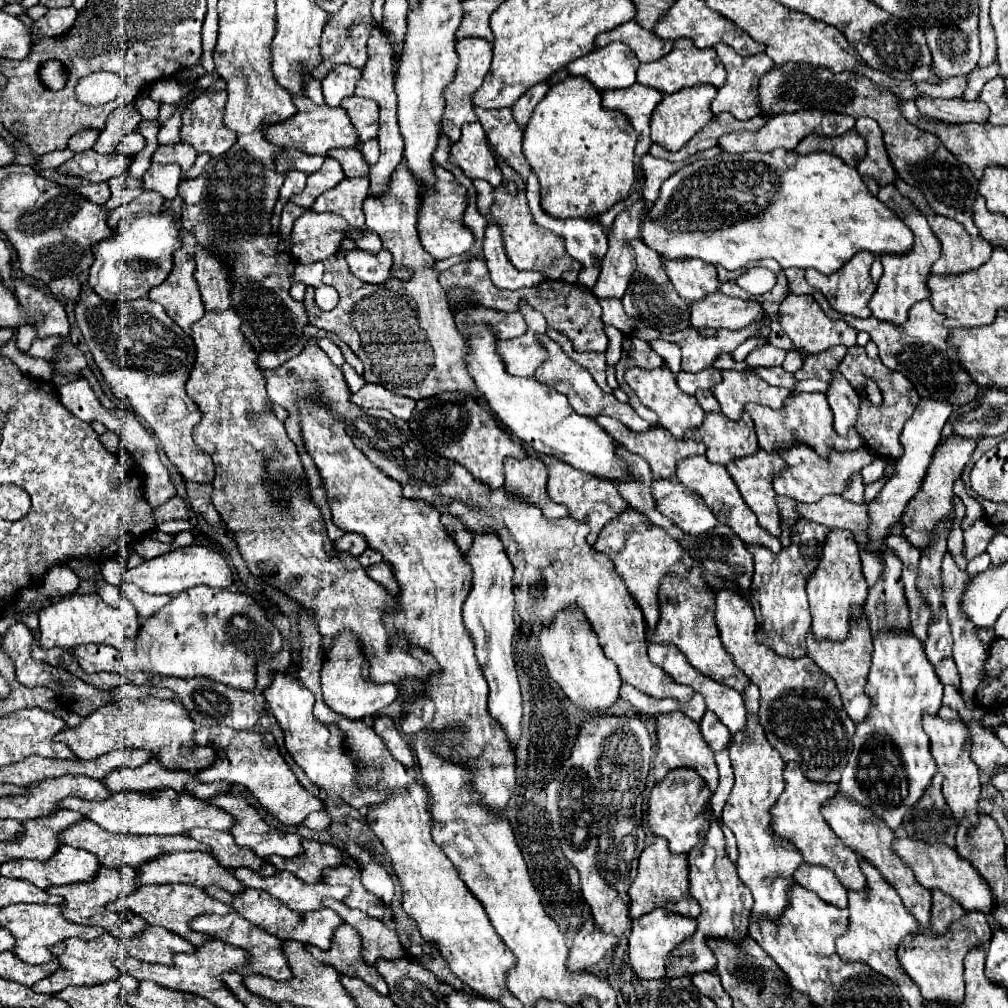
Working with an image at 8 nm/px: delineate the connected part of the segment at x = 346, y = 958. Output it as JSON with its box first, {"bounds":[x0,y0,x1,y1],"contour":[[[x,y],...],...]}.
{"bounds":[308,924,388,994],"contour":[[[340,924],[340,928],[336,928],[336,936],[332,938],[332,948],[328,952],[320,952],[320,948],[308,948],[310,954],[314,954],[316,960],[334,966],[340,974],[354,974],[356,978],[364,980],[366,984],[370,984],[374,990],[378,990],[380,994],[388,994],[388,986],[384,982],[384,978],[376,972],[374,966],[366,964],[362,960],[360,954],[360,936],[354,932],[352,926],[348,924]]]}

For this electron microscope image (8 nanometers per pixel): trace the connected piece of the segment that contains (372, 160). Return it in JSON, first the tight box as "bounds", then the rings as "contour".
{"bounds":[360,138,378,166],"contour":[[[374,138],[374,140],[364,142],[364,144],[360,146],[360,152],[362,152],[364,160],[368,160],[368,164],[370,164],[370,166],[372,166],[372,164],[376,164],[376,160],[378,160],[378,140]]]}

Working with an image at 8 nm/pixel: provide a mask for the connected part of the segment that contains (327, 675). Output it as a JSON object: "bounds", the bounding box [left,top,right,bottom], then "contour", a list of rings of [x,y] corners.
{"bounds":[322,630,400,720],"contour":[[[348,630],[340,632],[326,656],[324,668],[322,668],[322,694],[326,704],[352,720],[362,720],[368,716],[376,716],[382,708],[390,706],[398,694],[400,688],[396,684],[376,684],[370,680],[370,672],[368,672],[368,658],[364,656],[364,648],[360,644],[360,638]]]}

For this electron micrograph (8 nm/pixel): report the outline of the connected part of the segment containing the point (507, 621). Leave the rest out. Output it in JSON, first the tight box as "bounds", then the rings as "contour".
{"bounds":[464,534,522,750],"contour":[[[494,534],[476,536],[472,548],[464,554],[466,562],[472,566],[472,590],[464,602],[464,624],[474,640],[476,658],[490,686],[488,696],[488,714],[504,728],[508,744],[514,750],[522,734],[522,694],[516,678],[514,656],[512,656],[512,638],[516,632],[514,624],[514,594],[512,594],[512,574],[514,568],[506,558],[506,552],[500,540]]]}

